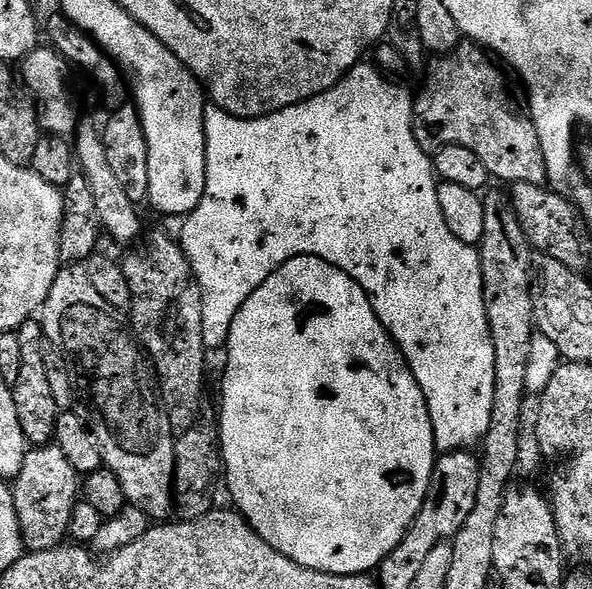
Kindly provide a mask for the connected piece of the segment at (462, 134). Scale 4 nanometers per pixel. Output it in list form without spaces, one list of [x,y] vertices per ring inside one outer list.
[[[465,41],[449,55],[428,64],[429,76],[413,99],[415,141],[427,153],[436,153],[447,145],[464,145],[487,165],[494,180],[502,179],[506,185],[542,185],[549,174],[533,118],[513,100],[500,69],[492,61],[486,48]]]

